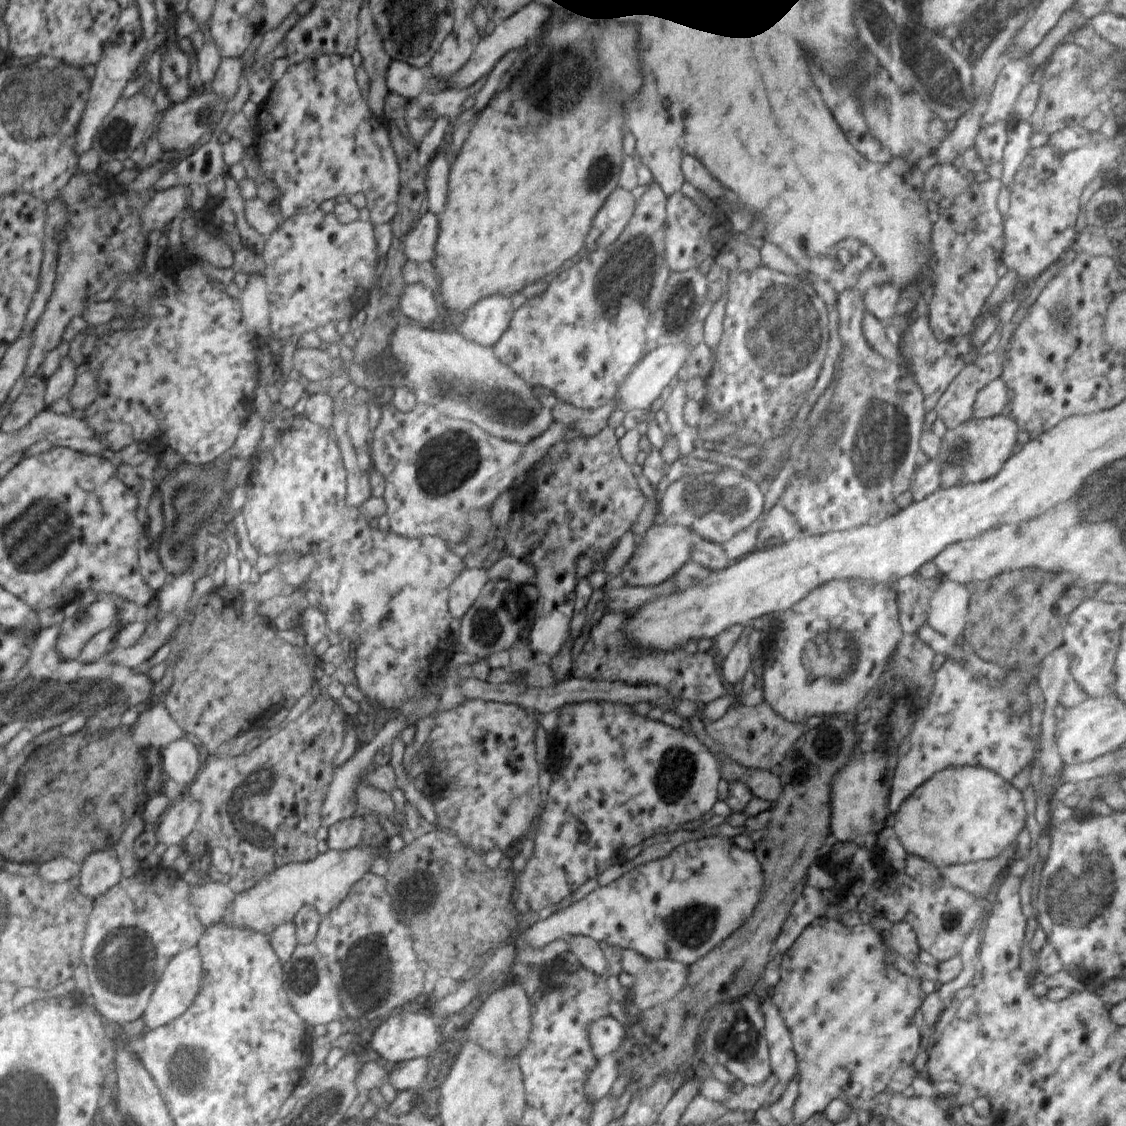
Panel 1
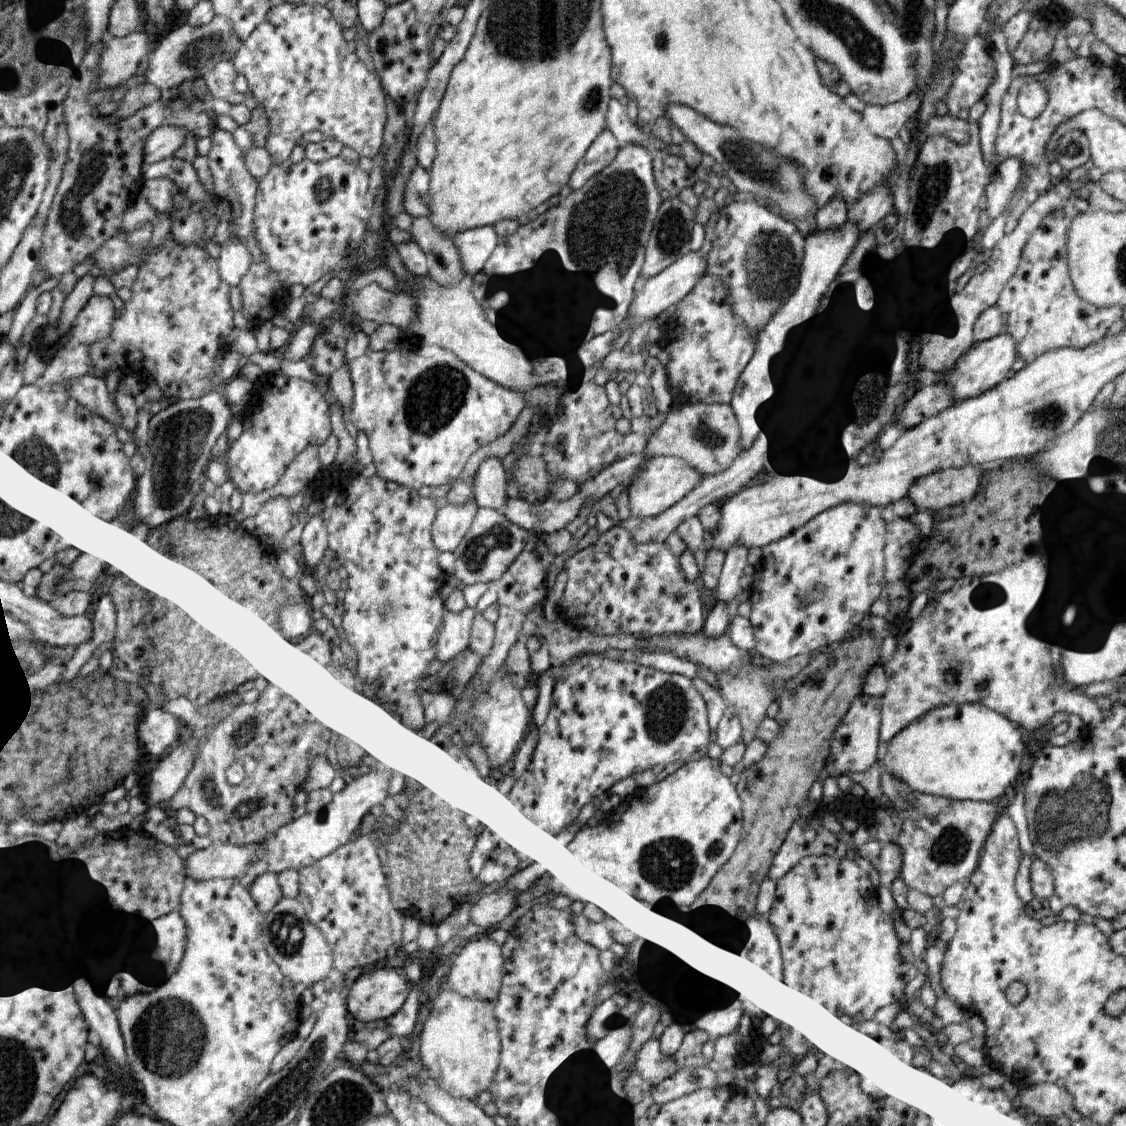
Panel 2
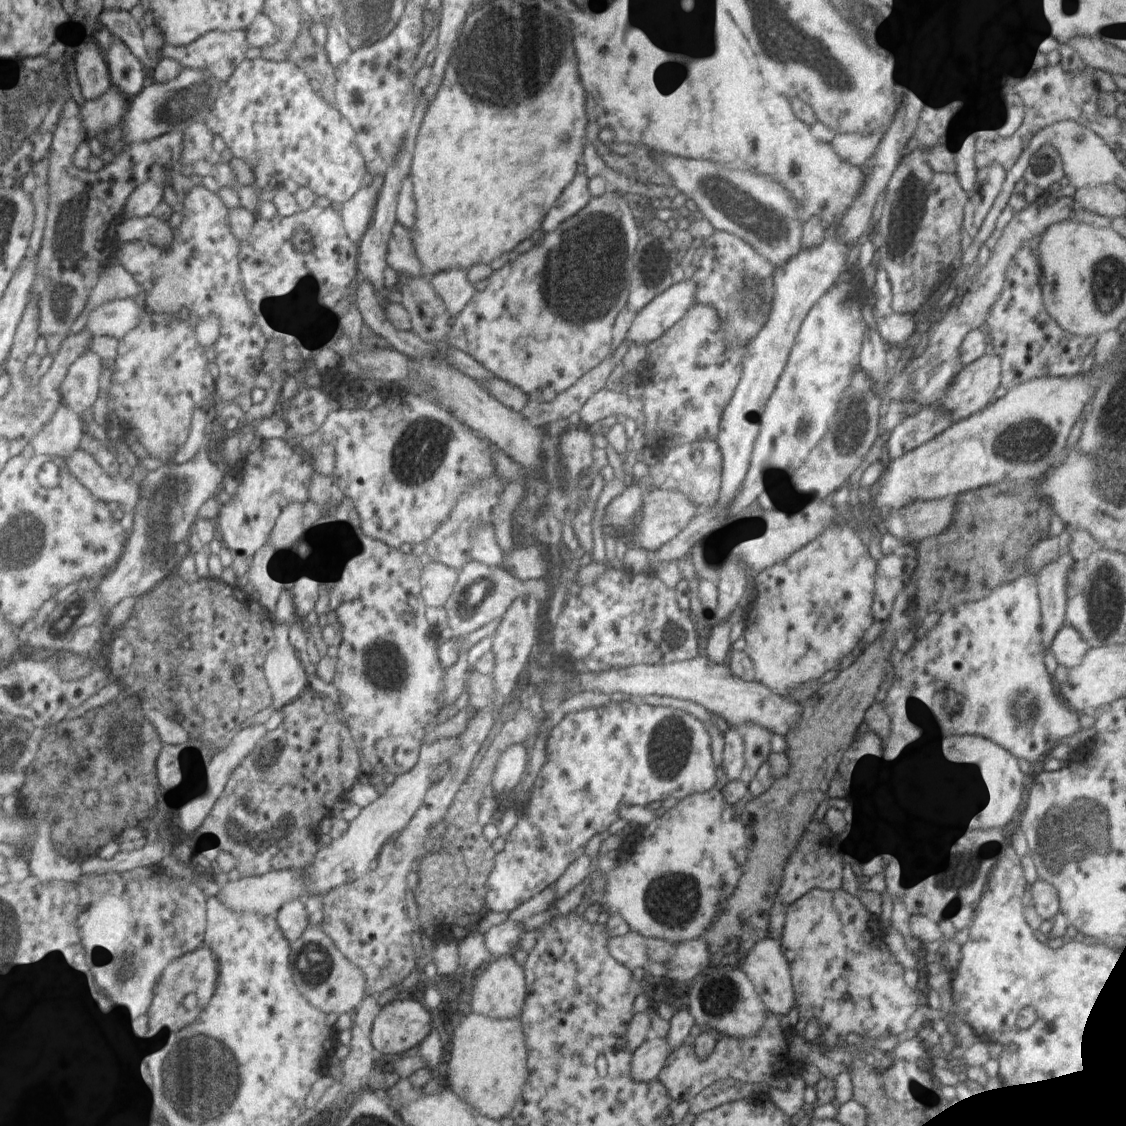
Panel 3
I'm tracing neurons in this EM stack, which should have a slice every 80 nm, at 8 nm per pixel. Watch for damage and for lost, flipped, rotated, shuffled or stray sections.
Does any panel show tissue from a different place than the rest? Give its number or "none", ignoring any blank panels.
none

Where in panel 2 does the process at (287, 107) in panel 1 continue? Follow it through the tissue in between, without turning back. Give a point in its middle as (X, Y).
(298, 66)

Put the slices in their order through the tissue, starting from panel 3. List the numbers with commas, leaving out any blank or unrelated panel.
3, 2, 1

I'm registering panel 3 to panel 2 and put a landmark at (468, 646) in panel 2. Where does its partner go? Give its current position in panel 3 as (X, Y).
(457, 699)

